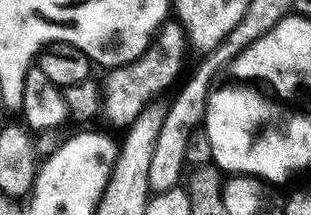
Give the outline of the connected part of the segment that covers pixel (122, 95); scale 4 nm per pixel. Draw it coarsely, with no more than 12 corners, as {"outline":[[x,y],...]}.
{"outline":[[168,18],[142,56],[103,80],[101,110],[128,128],[180,75],[184,30]]}

